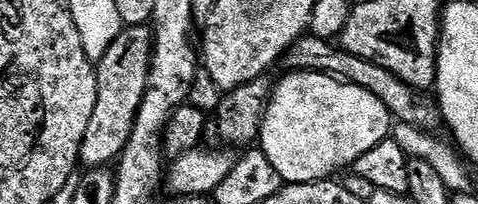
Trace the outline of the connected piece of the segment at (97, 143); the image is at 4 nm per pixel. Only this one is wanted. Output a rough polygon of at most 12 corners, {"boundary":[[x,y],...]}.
{"boundary":[[125,27],[96,64],[80,162],[121,158],[149,84],[152,30]]}

